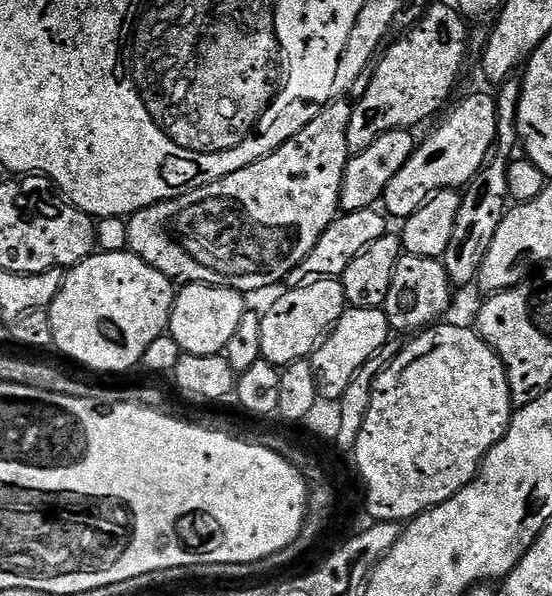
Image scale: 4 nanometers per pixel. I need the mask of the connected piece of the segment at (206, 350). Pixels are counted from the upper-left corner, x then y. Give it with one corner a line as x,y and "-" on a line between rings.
202,282
182,285
173,300
168,333
181,345
184,353
195,356
221,354
235,328
239,328
239,320
243,320
247,309
245,298
242,291
226,286
205,286

